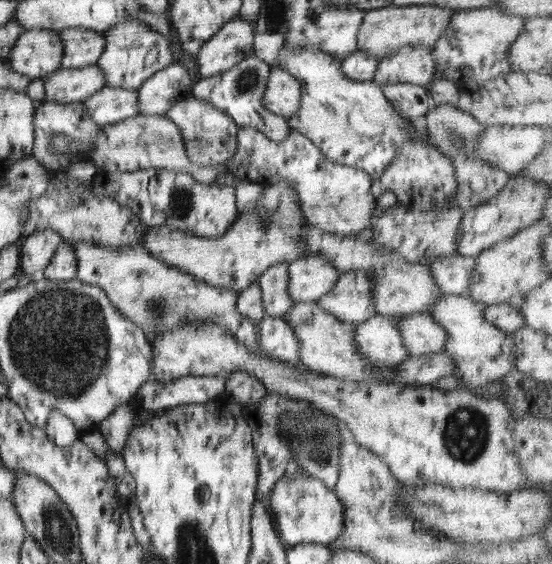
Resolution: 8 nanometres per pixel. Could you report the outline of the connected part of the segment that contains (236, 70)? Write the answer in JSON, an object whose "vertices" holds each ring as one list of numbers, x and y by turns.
{"vertices":[[256,56,248,57,235,64,226,72,210,78,202,78,192,86,192,97,213,104,218,110,225,112,240,126,257,128,270,140,280,142,290,133,288,121,282,115,270,112,263,103,263,96,270,77,270,66]]}

